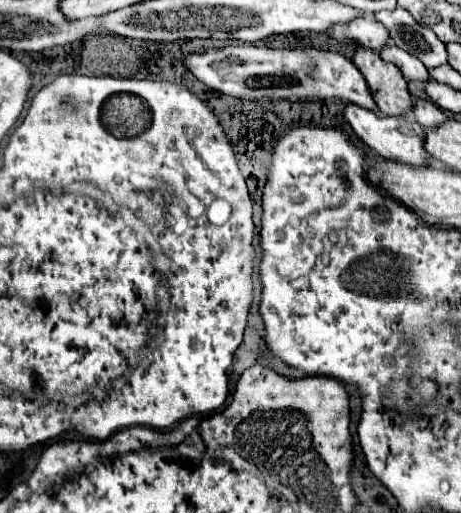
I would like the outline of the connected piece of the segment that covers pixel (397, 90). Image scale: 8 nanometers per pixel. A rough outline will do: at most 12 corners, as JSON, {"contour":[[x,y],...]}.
{"contour":[[358,48],[354,64],[368,80],[380,116],[414,108],[408,82],[378,52]]}

